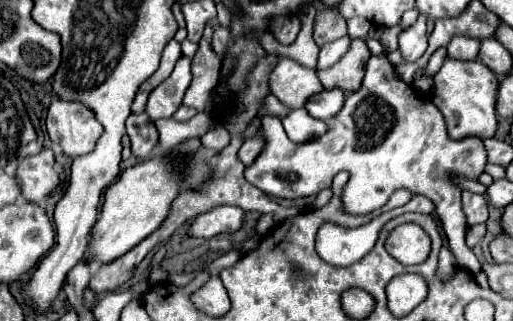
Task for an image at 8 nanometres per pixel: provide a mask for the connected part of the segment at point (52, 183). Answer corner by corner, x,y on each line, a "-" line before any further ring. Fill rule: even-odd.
45,148
35,156
19,158
17,178
21,182
21,194
27,202
41,204
59,186
59,176
53,170
53,164
55,158
51,148

